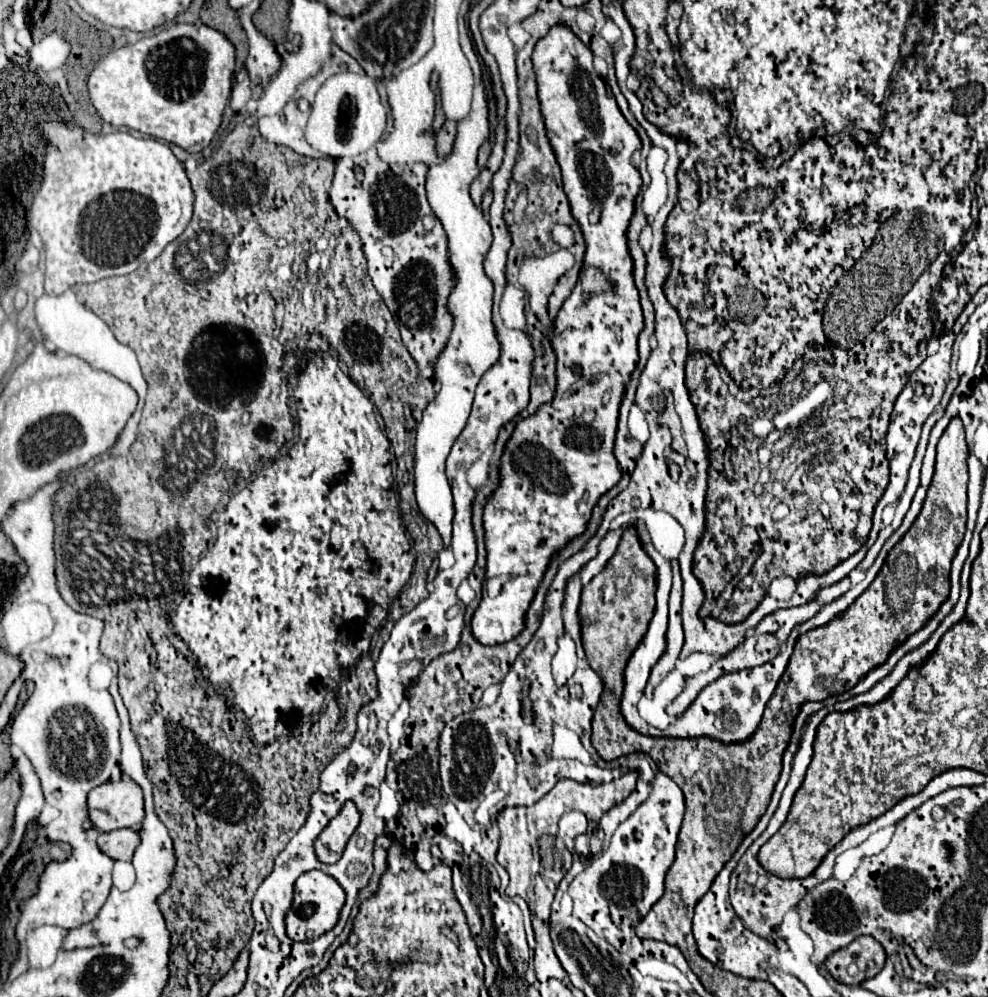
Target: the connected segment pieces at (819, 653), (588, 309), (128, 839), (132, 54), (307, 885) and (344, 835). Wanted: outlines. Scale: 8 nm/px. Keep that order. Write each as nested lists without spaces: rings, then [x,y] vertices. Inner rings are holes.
[[[954,417],[938,441],[936,471],[924,507],[908,535],[888,553],[880,575],[840,619],[834,619],[828,627],[820,627],[820,631],[808,631],[808,635],[798,639],[788,671],[782,675],[776,695],[772,695],[764,711],[762,723],[768,739],[776,739],[776,743],[788,747],[794,719],[804,703],[824,701],[850,691],[868,671],[882,665],[898,645],[920,631],[948,599],[950,563],[966,533],[966,459],[964,427]]]
[[[552,27],[552,31],[536,43],[532,63],[536,67],[540,109],[546,121],[550,143],[562,169],[564,191],[570,201],[572,215],[580,223],[586,239],[584,265],[600,269],[610,279],[612,287],[608,293],[596,295],[590,301],[582,299],[580,285],[574,287],[554,325],[556,337],[552,337],[552,347],[558,357],[558,389],[554,401],[540,407],[536,415],[522,419],[506,443],[502,455],[502,481],[486,503],[484,529],[488,549],[486,577],[494,577],[494,573],[508,573],[510,581],[502,585],[498,597],[484,597],[472,617],[472,633],[484,645],[502,645],[520,635],[526,625],[526,611],[530,609],[530,603],[552,557],[586,531],[598,499],[622,479],[622,469],[614,457],[618,411],[626,393],[626,383],[638,365],[638,335],[644,329],[640,293],[632,275],[634,261],[628,251],[628,227],[634,215],[636,197],[642,189],[640,171],[630,161],[632,155],[642,147],[640,135],[624,119],[612,91],[594,71],[592,51],[568,27]],[[584,379],[594,379],[594,385],[578,387],[578,383]]]
[[[116,829],[110,833],[100,833],[98,845],[112,859],[130,861],[136,847],[140,845],[140,833],[134,829]]]
[[[170,25],[162,27],[158,33],[136,41],[134,45],[126,45],[122,49],[114,49],[104,55],[90,73],[88,91],[92,105],[96,107],[102,121],[112,127],[130,127],[140,133],[146,133],[154,139],[174,143],[188,153],[200,153],[214,139],[224,109],[232,95],[234,81],[234,45],[232,41],[208,27],[208,25]]]
[[[318,869],[306,871],[304,875],[298,877],[298,881],[294,885],[294,905],[286,919],[288,937],[294,941],[314,941],[320,935],[324,935],[326,931],[332,931],[340,919],[344,901],[346,901],[346,893],[334,877],[330,877]]]
[[[352,801],[344,803],[340,815],[336,815],[336,819],[332,819],[332,823],[328,823],[328,827],[318,835],[318,839],[314,843],[316,857],[322,863],[336,863],[342,857],[348,839],[352,837],[352,833],[356,831],[356,827],[360,823],[360,817],[362,815]]]

